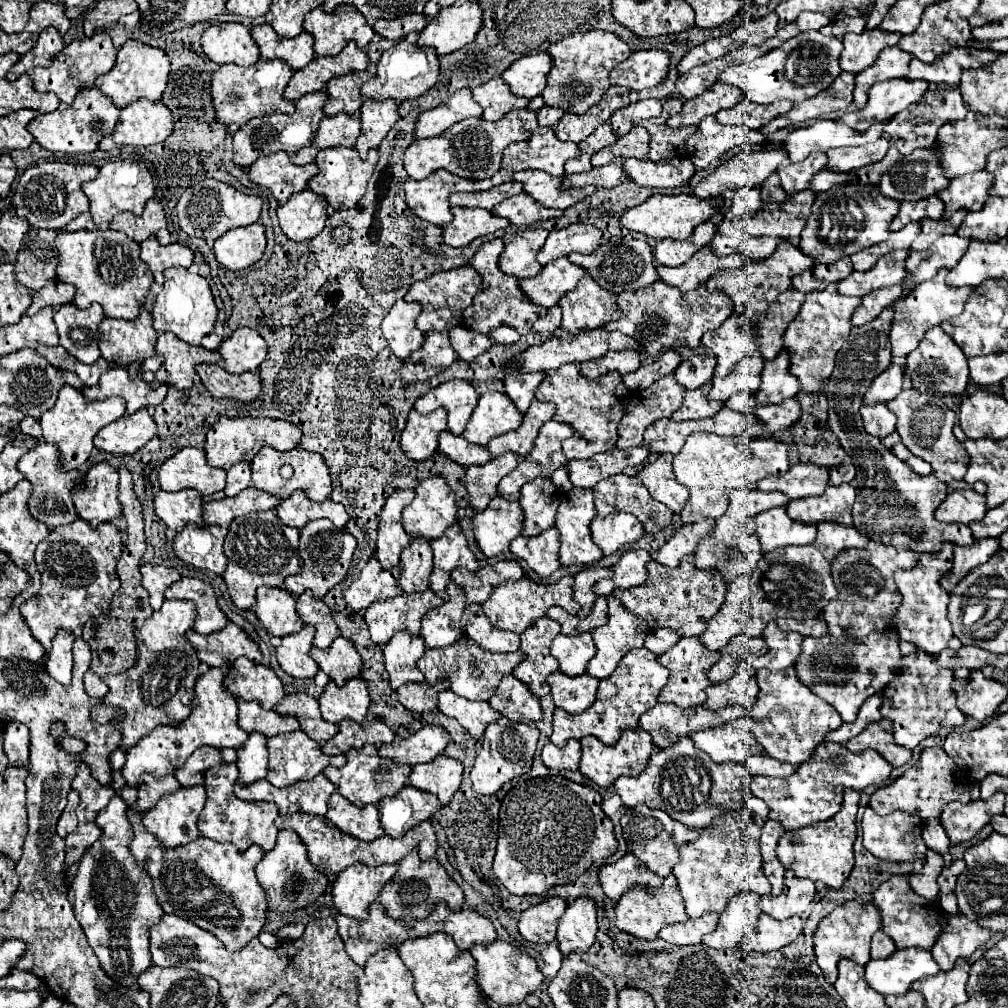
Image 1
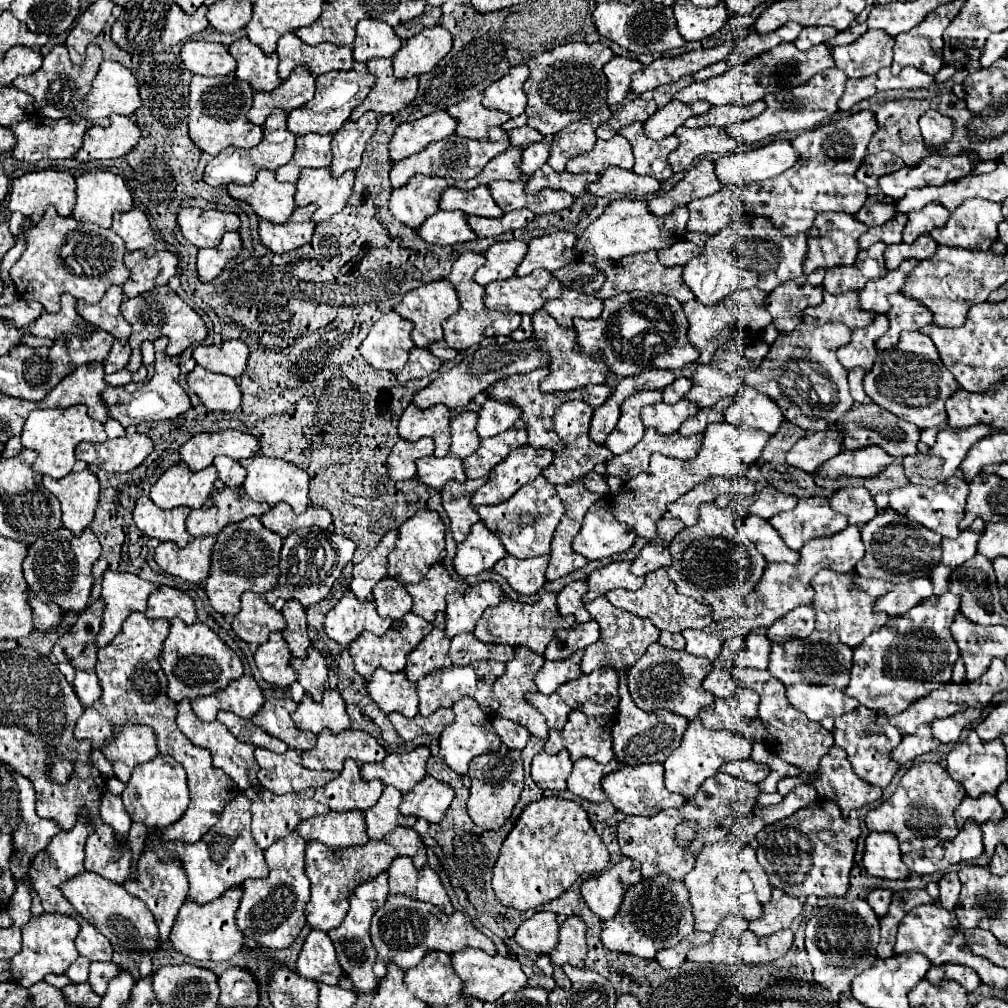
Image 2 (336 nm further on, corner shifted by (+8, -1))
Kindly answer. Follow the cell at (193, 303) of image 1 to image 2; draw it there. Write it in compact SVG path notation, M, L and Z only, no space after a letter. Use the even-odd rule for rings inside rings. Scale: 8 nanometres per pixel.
M160 286L152 288L152 292L144 292L136 298L130 298L122 302L122 316L132 324L132 336L130 336L130 346L132 346L132 356L140 354L140 344L144 340L154 342L158 336L168 336L168 356L182 354L188 346L192 344L202 344L206 338L206 324L204 320L170 288L170 286Z

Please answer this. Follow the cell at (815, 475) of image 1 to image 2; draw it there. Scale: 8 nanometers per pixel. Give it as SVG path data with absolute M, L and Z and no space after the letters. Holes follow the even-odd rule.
M766 486L760 494L754 496L752 504L748 504L746 512L748 514L756 514L756 516L762 516L762 518L772 518L784 510L792 510L796 508L798 504L798 498L796 496L790 496L790 494L784 494L784 492L778 492L776 488L772 486Z

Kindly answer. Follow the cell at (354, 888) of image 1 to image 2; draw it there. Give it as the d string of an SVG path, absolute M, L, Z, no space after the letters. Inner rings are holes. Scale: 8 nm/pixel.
M382 872L380 876L366 880L364 884L360 884L354 894L348 898L350 908L348 914L344 918L344 922L338 928L332 928L332 932L328 932L328 936L332 938L334 946L336 946L336 956L340 966L344 968L344 972L348 974L348 978L354 982L354 988L358 990L358 994L370 992L376 988L376 976L372 972L372 964L376 960L376 950L370 942L370 918L372 914L386 902L388 896L388 882L386 882L386 872Z

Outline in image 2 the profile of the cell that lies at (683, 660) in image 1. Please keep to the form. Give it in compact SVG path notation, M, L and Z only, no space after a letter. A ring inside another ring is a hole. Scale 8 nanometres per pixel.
M652 644L646 654L630 668L628 688L634 704L646 712L654 712L656 708L670 710L686 716L688 720L696 718L700 708L710 706L714 696L702 688L702 680L710 674L712 662L708 658L692 656L686 650L664 648L662 644Z

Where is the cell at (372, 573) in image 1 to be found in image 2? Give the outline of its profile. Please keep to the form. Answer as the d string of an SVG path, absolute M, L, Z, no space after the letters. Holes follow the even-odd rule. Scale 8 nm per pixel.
M346 590L342 600L326 614L324 630L332 640L350 646L350 642L362 630L370 630L372 634L382 636L390 628L390 624L392 620L388 620L388 616L382 618L376 612L374 600L356 600L356 596Z

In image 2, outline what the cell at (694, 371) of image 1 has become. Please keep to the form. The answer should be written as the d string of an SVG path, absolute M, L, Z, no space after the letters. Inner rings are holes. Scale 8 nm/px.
M686 376L676 378L668 388L662 390L664 402L666 402L666 404L676 404L678 400L684 398L684 394L686 394L690 388L692 388L692 378L686 378Z

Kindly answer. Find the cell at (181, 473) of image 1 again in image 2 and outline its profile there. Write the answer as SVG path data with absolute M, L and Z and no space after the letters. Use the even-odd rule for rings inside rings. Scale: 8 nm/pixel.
M184 462L168 468L152 486L150 498L162 510L170 510L176 506L202 508L208 500L210 490L214 488L214 480L218 478L216 468L208 466L200 472L192 472Z

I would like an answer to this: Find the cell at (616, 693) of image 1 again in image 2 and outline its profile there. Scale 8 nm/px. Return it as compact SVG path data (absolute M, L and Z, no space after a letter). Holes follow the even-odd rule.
M580 710L570 712L568 722L562 730L552 728L548 732L544 750L548 754L556 754L564 748L570 752L572 760L586 756L600 764L608 764L614 758L612 724L616 716L618 714L612 714L608 718L606 716L592 718L592 716L584 716Z

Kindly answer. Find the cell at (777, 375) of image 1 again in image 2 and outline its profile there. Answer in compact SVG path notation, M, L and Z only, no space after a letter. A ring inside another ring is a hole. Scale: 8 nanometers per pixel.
M744 384L734 396L734 404L726 410L726 422L738 424L744 428L760 428L770 434L776 434L782 426L784 414L776 408L774 400L756 392L752 386Z

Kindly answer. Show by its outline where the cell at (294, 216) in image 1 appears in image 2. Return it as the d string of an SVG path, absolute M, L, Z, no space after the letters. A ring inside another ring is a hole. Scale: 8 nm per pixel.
M316 204L298 206L292 212L290 220L284 224L272 224L270 220L260 220L258 232L262 244L276 254L284 254L308 244L314 234L314 222L312 222L314 210Z

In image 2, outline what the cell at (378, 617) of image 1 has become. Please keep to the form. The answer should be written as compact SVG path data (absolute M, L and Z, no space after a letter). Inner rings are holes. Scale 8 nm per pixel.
M408 612L402 620L394 622L392 628L384 636L372 636L372 632L362 632L352 644L350 644L350 654L354 660L354 668L360 676L370 678L376 668L384 668L388 672L398 672L404 670L406 666L406 656L412 652L412 648L432 632L432 624L426 622L424 618Z

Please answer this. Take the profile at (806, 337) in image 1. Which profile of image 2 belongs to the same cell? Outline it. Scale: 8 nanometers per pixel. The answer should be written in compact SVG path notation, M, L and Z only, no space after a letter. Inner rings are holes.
M828 322L828 324L822 324L822 326L806 326L800 330L800 346L790 346L790 338L792 338L794 332L790 334L780 334L768 356L764 358L764 362L754 368L752 372L744 372L742 378L744 378L744 384L750 384L752 388L756 388L758 392L770 396L784 412L786 420L804 428L804 430L810 430L810 432L816 432L816 430L824 430L828 426L832 426L838 418L842 418L854 404L852 396L850 396L850 390L848 390L848 372L844 372L844 368L840 368L840 360L836 356L838 348L842 348L844 344L848 344L850 340L850 328L844 328L844 324L840 322ZM814 388L822 388L822 392L814 394Z

